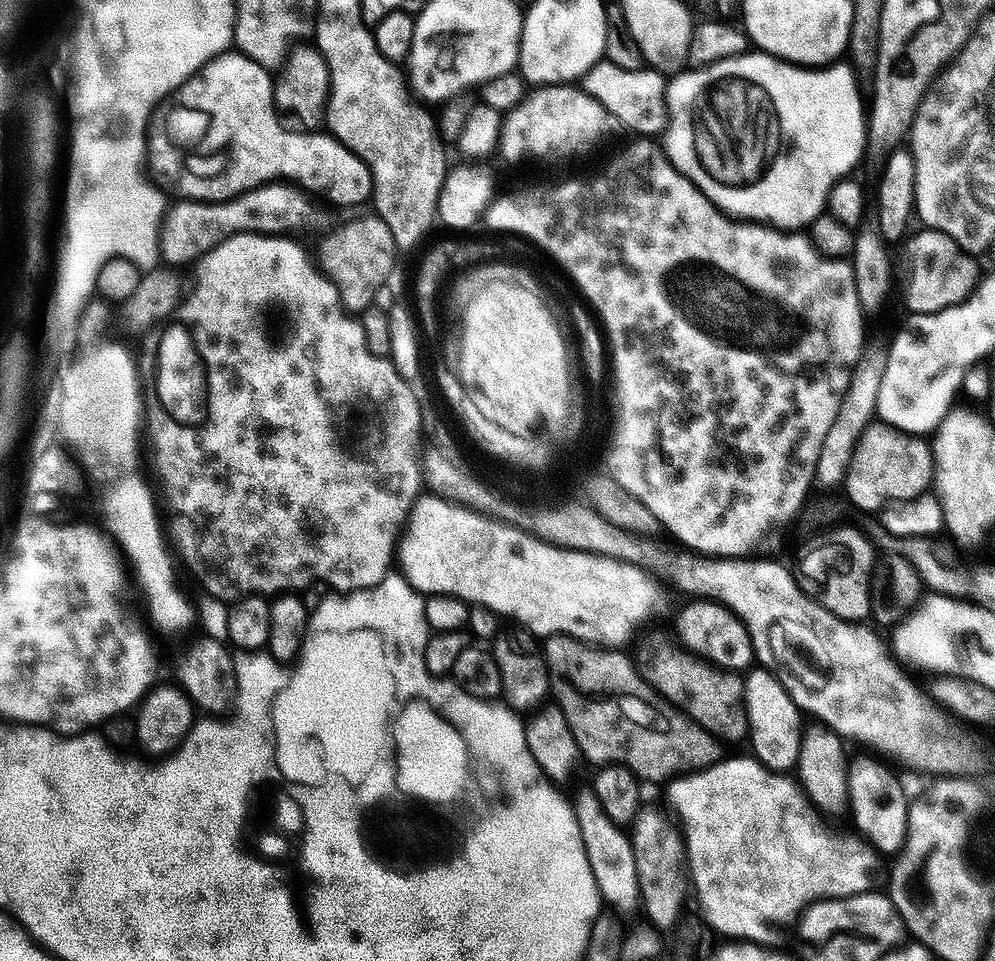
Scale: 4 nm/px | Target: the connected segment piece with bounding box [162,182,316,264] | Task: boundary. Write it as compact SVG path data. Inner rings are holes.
M269 182L243 192L232 200L215 202L184 202L174 214L172 227L165 229L162 244L164 252L178 264L187 260L199 261L211 248L239 232L261 234L292 234L295 228L304 228L316 220L313 197L303 187L292 182Z

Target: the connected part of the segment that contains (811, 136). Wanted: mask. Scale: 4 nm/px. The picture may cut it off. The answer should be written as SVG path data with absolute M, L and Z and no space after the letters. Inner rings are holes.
M749 50L743 56L735 56L734 58L726 58L722 62L714 62L705 68L689 67L683 72L675 73L667 81L666 100L668 102L668 127L662 133L662 147L664 152L670 158L670 162L677 168L686 178L690 178L690 182L694 182L694 186L698 186L698 190L702 190L702 194L706 194L706 198L710 198L712 204L717 204L723 212L728 213L733 218L743 218L749 222L767 222L771 227L781 230L800 230L805 226L811 225L813 220L816 220L825 211L828 203L828 195L831 194L834 187L840 180L851 177L852 171L856 168L856 163L866 155L866 145L868 143L868 126L866 123L866 100L860 97L860 88L856 85L856 76L841 62L832 62L827 66L801 66L799 64L789 64L787 60L778 60L774 56L768 55L767 52L759 50Z

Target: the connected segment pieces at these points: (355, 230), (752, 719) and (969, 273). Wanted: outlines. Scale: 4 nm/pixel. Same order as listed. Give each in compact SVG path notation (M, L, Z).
M375 214L354 220L332 233L325 238L320 250L328 259L327 267L337 285L340 285L342 298L353 313L363 313L373 303L378 288L393 279L392 267L398 255L394 234L390 234L390 226L386 226L386 222L382 222Z
M753 667L744 676L744 705L748 715L746 740L752 743L751 755L772 772L791 773L798 762L806 724L800 721L801 710L790 698L779 675L765 667Z
M932 228L913 231L903 241L904 247L904 304L912 314L930 314L949 308L967 298L978 282L975 255L963 252L946 234Z

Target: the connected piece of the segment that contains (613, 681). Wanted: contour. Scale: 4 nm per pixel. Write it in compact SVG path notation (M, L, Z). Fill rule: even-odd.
M545 636L542 651L551 699L555 707L566 714L570 734L574 734L574 742L578 742L581 757L587 763L589 760L592 766L621 764L641 781L667 782L681 774L709 768L721 759L721 741L702 730L702 726L698 726L687 714L660 696L642 675L641 669L639 672L632 665L631 658L623 656L623 651L585 644L583 640L576 640L572 636Z

